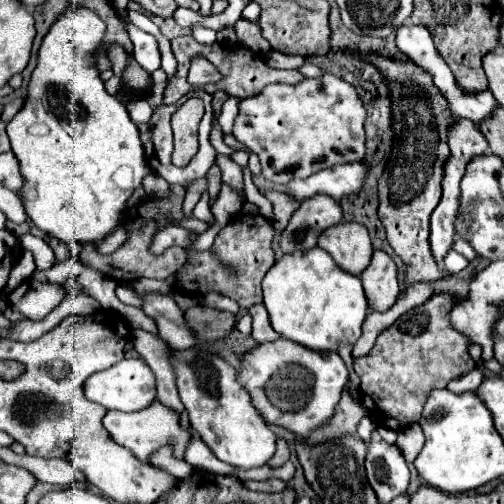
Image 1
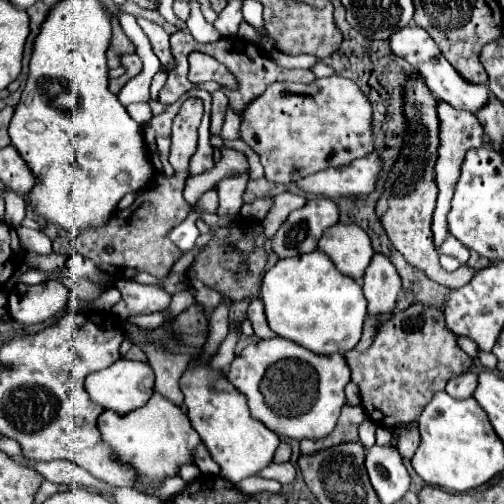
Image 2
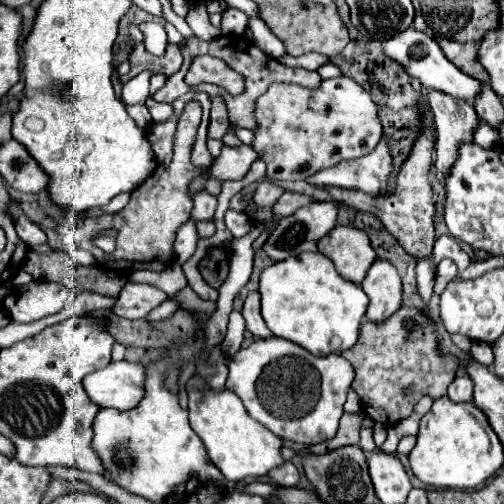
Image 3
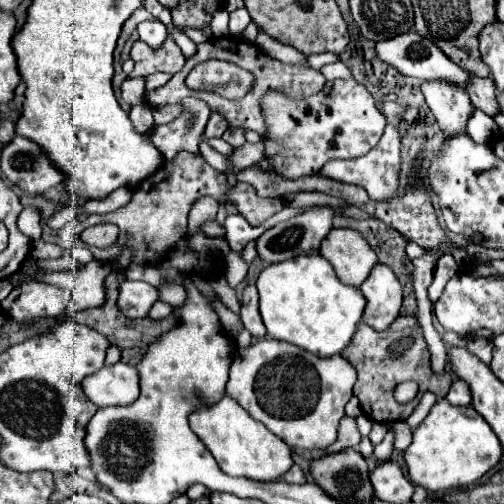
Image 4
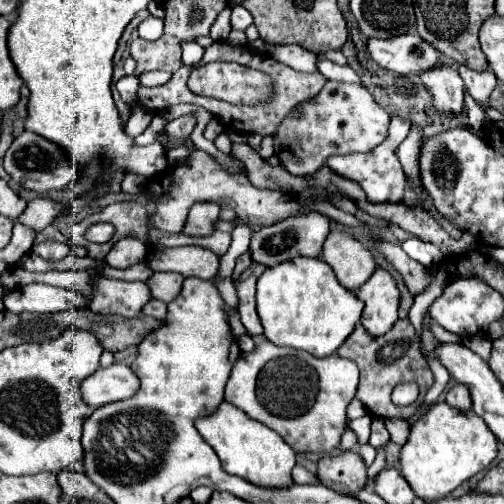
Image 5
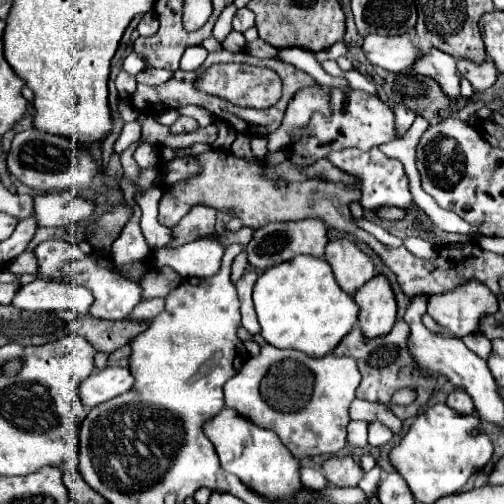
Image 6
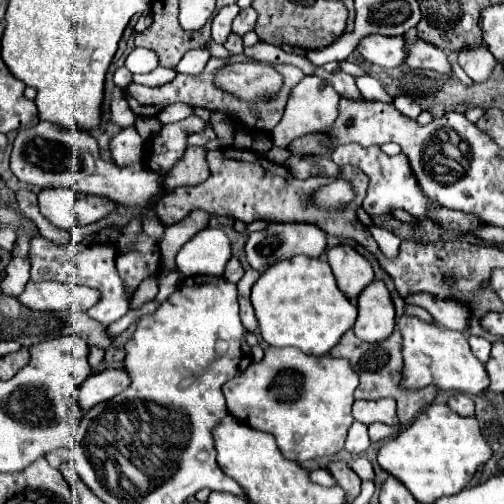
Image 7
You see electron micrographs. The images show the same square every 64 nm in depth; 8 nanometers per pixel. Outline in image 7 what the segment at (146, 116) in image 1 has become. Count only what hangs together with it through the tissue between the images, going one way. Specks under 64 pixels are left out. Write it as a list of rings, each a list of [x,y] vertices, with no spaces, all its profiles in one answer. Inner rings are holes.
[[[134,126],[124,128],[110,142],[110,152],[112,152],[114,164],[120,166],[120,168],[124,168],[124,166],[130,166],[134,162],[140,162],[142,160],[142,144],[144,144],[144,140],[136,132]]]

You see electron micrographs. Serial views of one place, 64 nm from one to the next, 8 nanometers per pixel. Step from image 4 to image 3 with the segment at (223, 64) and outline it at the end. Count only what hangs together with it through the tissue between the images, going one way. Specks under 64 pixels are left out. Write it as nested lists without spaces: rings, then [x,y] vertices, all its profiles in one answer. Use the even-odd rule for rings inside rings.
[[[198,56],[186,74],[186,84],[198,86],[204,82],[224,88],[224,92],[228,92],[230,96],[238,96],[244,92],[246,80],[240,72],[224,64],[224,60],[214,58],[214,56]]]

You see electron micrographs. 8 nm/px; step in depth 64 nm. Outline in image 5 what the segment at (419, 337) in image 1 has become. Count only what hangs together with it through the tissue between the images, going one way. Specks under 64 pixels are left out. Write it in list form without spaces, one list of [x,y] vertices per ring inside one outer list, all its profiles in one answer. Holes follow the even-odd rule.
[[[398,320],[390,332],[384,336],[368,336],[368,332],[358,324],[354,332],[344,340],[344,344],[338,348],[338,354],[344,358],[350,358],[360,368],[360,384],[356,390],[356,398],[362,400],[362,404],[368,408],[368,412],[374,418],[410,418],[414,412],[422,406],[424,396],[428,388],[434,384],[434,374],[428,368],[428,362],[424,354],[420,352],[420,342],[416,340],[416,330],[408,320]],[[402,382],[418,382],[420,386],[420,398],[410,406],[394,406],[390,400],[392,388]]]

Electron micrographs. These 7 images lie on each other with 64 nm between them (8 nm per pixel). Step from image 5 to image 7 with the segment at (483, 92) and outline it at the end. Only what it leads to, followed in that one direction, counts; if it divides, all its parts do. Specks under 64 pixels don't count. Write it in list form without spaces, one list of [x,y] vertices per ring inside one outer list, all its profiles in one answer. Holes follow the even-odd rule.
[[[476,44],[472,48],[462,48],[456,54],[458,54],[458,64],[474,82],[486,80],[496,62],[492,52],[484,44]]]

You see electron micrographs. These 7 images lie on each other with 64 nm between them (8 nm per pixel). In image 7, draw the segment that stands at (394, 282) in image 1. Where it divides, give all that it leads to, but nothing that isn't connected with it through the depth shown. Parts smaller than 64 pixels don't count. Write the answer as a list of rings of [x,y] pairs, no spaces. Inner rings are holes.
[[[374,280],[370,286],[366,286],[356,298],[356,308],[358,320],[352,328],[356,338],[374,344],[386,340],[394,332],[394,304],[384,282]]]

